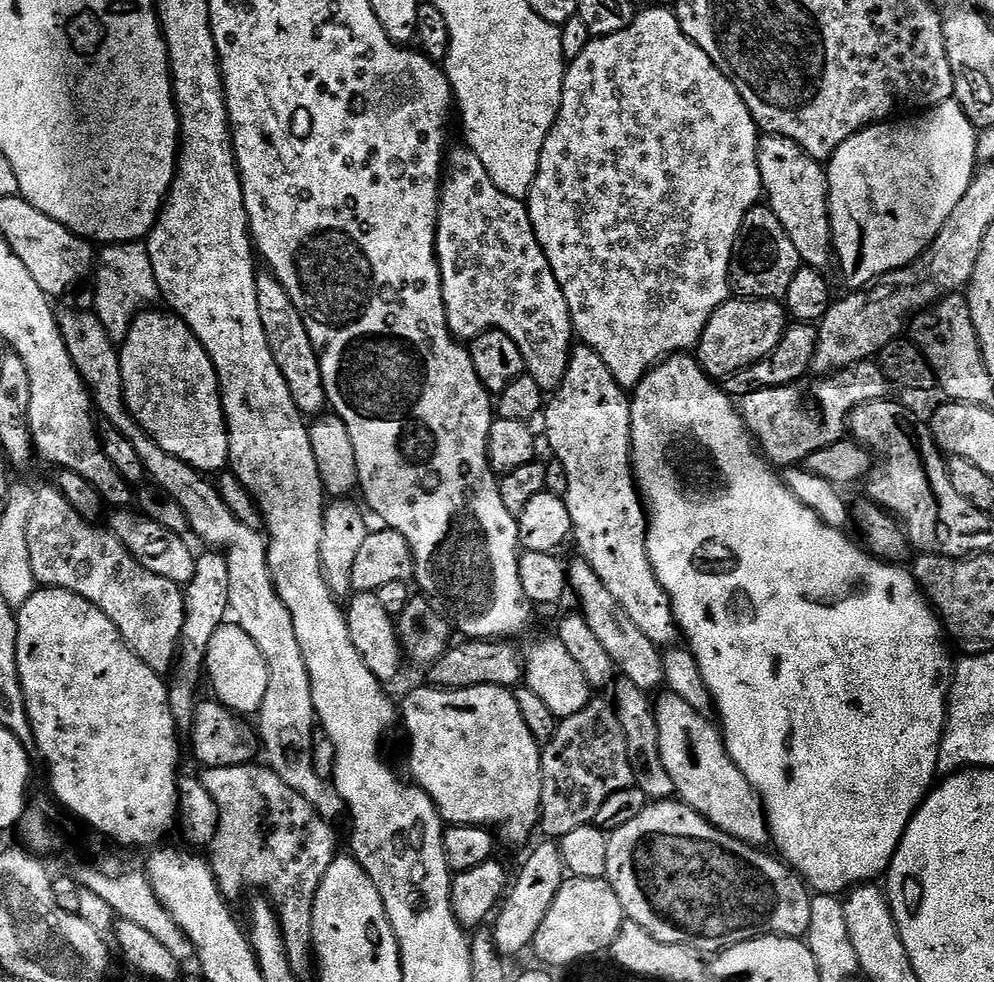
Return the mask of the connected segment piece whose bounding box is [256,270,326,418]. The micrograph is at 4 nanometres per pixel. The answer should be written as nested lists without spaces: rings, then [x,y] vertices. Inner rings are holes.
[[[264,270],[256,277],[258,290],[258,314],[262,318],[262,330],[266,330],[266,342],[270,342],[270,354],[274,354],[274,362],[278,370],[282,370],[282,378],[286,378],[286,386],[305,417],[312,418],[323,413],[326,408],[324,383],[320,359],[316,357],[314,346],[310,342],[310,334],[302,322],[302,314],[290,302],[290,296],[271,271]]]

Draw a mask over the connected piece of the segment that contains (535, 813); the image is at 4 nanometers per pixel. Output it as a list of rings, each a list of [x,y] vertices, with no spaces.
[[[423,686],[424,688],[416,688],[408,697],[404,700],[404,708],[402,704],[402,724],[404,720],[404,728],[408,731],[408,736],[412,739],[412,745],[408,748],[408,768],[412,771],[411,779],[415,781],[419,787],[423,788],[429,796],[432,797],[432,801],[435,802],[437,808],[440,809],[441,817],[449,825],[454,824],[474,824],[477,826],[493,826],[497,824],[500,827],[499,835],[509,840],[512,844],[524,844],[528,840],[528,832],[536,832],[540,822],[540,799],[542,798],[542,770],[540,769],[540,753],[542,751],[541,745],[537,744],[534,734],[530,734],[529,728],[526,726],[526,722],[522,722],[522,710],[518,710],[518,702],[516,701],[515,695],[509,689],[499,688],[498,686],[474,686],[473,688],[437,688],[435,686]]]

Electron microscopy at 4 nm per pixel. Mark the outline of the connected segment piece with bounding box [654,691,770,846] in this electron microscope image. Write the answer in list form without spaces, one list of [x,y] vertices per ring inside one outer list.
[[[665,691],[663,695],[657,695],[654,700],[658,746],[662,766],[666,766],[666,774],[670,774],[670,782],[676,787],[675,795],[718,830],[747,844],[767,845],[770,833],[764,805],[751,782],[730,758],[721,729],[709,717],[698,714],[698,710],[678,698],[678,694]]]

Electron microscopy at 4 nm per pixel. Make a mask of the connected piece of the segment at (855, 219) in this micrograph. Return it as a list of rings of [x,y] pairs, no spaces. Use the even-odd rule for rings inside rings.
[[[956,99],[947,100],[913,116],[916,116],[913,120],[904,120],[901,124],[881,122],[864,128],[861,132],[855,132],[849,140],[842,142],[842,146],[838,146],[838,150],[831,160],[827,161],[828,221],[830,222],[832,250],[835,263],[837,265],[840,263],[840,276],[849,284],[849,289],[863,290],[886,273],[914,263],[931,246],[932,239],[936,237],[938,230],[942,230],[946,218],[950,218],[950,214],[954,214],[954,206],[958,206],[958,202],[962,202],[962,194],[966,194],[973,176],[978,171],[976,158],[976,134],[978,129],[975,124],[970,122],[970,118],[966,118],[962,106]]]

